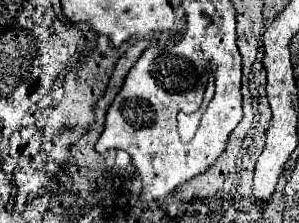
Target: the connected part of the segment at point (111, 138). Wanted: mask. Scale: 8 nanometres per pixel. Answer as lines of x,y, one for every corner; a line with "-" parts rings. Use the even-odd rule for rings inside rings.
234,48
234,60
236,60
236,80
230,78
230,54
228,54
228,50
214,52
210,66
218,64
216,68
212,68
212,74
216,80
216,94
210,100
208,108
204,110
202,122
200,122
196,136
192,138
190,144
180,142
176,126
154,126
158,122
150,120
150,118
154,118
154,110
150,110
150,102
142,104
142,102
138,102
136,92
134,92
134,96
132,96
132,92
128,96
128,92
122,92
122,88
120,88
118,96
114,98
114,102
106,114
106,128
100,136
100,140
96,142
96,152
106,152
108,148
126,150
132,156
132,162
142,178
144,194
148,196
148,200
154,200
154,202
158,198
170,194
176,186
206,172
206,168
210,168
216,162
216,158
224,152
230,132
242,120
242,92
240,92
242,72
240,72
238,48

